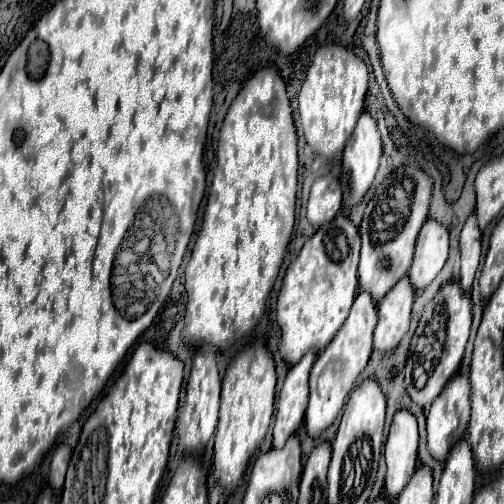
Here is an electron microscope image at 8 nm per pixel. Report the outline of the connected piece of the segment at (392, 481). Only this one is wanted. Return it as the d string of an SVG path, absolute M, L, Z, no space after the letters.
M399 409L391 421L387 443L385 443L385 493L387 497L397 497L407 485L413 469L417 465L417 419L411 411Z

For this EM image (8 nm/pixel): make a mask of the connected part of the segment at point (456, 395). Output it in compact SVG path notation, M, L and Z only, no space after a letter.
M457 373L431 403L427 413L427 445L437 461L445 461L449 449L463 437L469 423L471 385L465 373Z

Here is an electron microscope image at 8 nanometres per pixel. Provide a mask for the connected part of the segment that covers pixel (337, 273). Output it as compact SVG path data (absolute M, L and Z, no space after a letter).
M339 213L333 221L317 229L297 259L287 267L277 299L277 323L281 327L279 351L289 365L295 365L309 349L321 353L347 319L357 295L359 247L357 227Z

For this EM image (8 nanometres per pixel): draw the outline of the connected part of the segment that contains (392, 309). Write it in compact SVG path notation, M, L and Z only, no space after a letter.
M403 277L393 289L377 303L379 311L379 323L375 327L375 339L373 347L377 351L393 351L403 335L409 329L411 321L411 305L413 305L415 289L409 281L409 277Z

